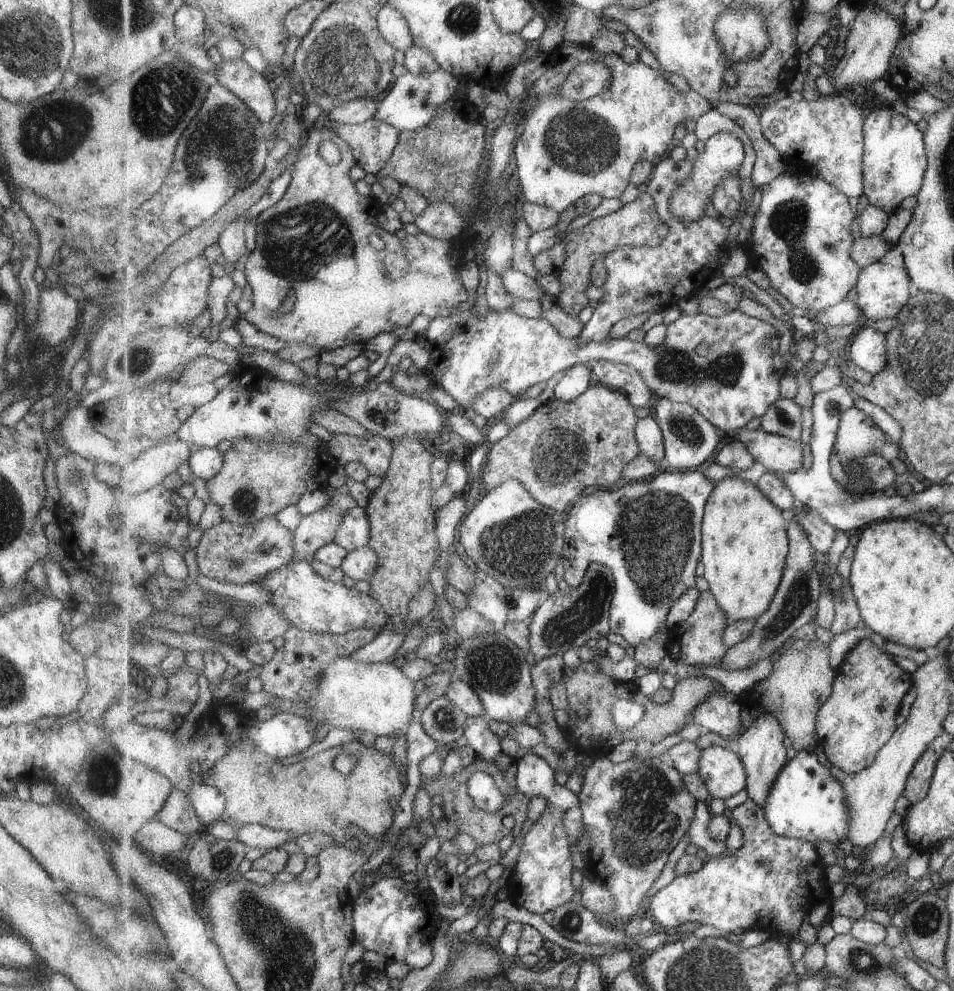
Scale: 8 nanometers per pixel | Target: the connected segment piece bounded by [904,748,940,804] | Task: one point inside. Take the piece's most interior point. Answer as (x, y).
(919, 782)

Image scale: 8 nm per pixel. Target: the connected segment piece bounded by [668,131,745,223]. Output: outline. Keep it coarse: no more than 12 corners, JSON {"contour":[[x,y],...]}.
{"contour":[[728,131],[706,141],[670,197],[670,214],[699,223],[720,185],[737,177],[743,142]]}

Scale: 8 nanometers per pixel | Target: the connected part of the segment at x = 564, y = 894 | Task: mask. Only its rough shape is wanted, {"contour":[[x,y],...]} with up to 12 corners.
{"contour":[[547,810],[524,836],[507,883],[533,914],[571,901],[565,812]]}

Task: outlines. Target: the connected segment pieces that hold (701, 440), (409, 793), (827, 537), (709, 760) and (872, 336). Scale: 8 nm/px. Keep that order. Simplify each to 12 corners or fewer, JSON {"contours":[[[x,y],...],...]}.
{"contours":[[[658,399],[666,469],[699,470],[717,428],[686,403]],[[412,721],[407,744],[408,786],[397,806],[414,806],[423,777],[419,762],[440,745]],[[797,504],[793,512],[816,553],[827,555],[838,530]],[[703,749],[698,774],[711,798],[745,790],[747,774],[735,749]],[[860,330],[850,365],[879,375],[888,364],[888,337]]]}

